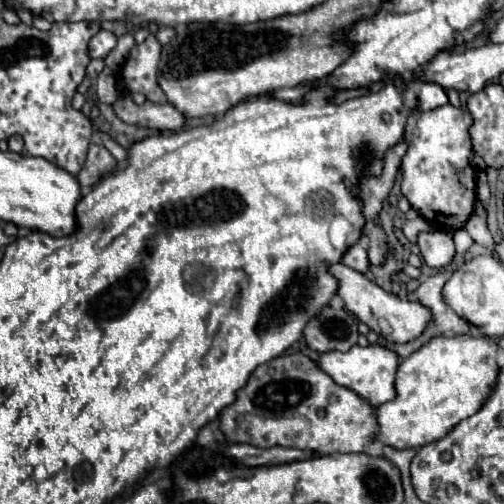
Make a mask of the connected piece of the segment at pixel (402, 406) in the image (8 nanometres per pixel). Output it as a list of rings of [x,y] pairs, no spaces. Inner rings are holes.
[[[465,335],[465,337],[433,337],[429,343],[425,343],[419,351],[415,351],[411,357],[403,359],[399,363],[397,375],[395,375],[395,391],[397,397],[393,401],[387,401],[375,409],[377,417],[377,433],[375,439],[383,445],[391,445],[395,449],[409,449],[409,447],[423,447],[427,443],[433,443],[445,433],[449,433],[459,421],[471,417],[479,411],[481,403],[489,395],[489,389],[495,383],[497,377],[497,345],[485,337],[479,335]]]

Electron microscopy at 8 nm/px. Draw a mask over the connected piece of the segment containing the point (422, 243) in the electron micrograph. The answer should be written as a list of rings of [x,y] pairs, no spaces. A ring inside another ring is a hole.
[[[441,231],[419,233],[417,243],[419,243],[419,249],[421,249],[421,255],[423,255],[425,263],[433,269],[447,267],[457,253],[453,237],[449,237],[447,233],[441,233]]]

